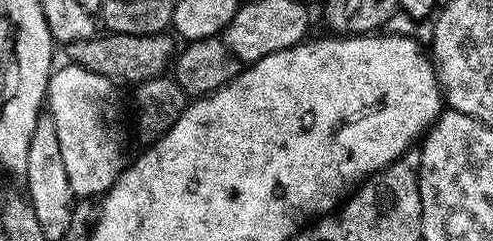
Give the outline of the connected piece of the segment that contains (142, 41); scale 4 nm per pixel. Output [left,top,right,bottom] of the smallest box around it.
[64,32,176,83]

